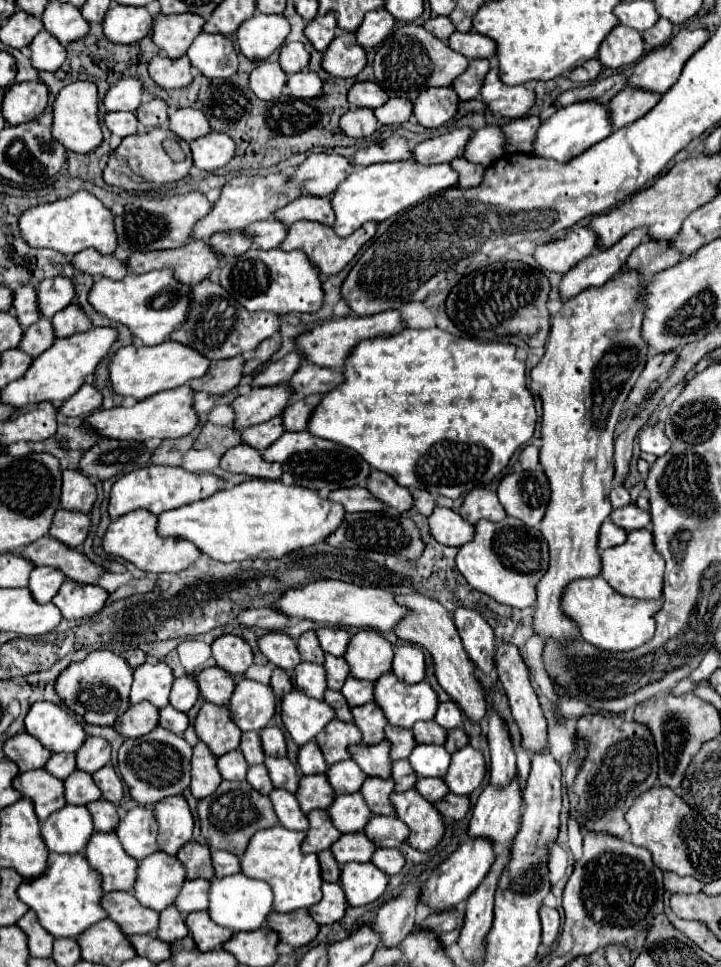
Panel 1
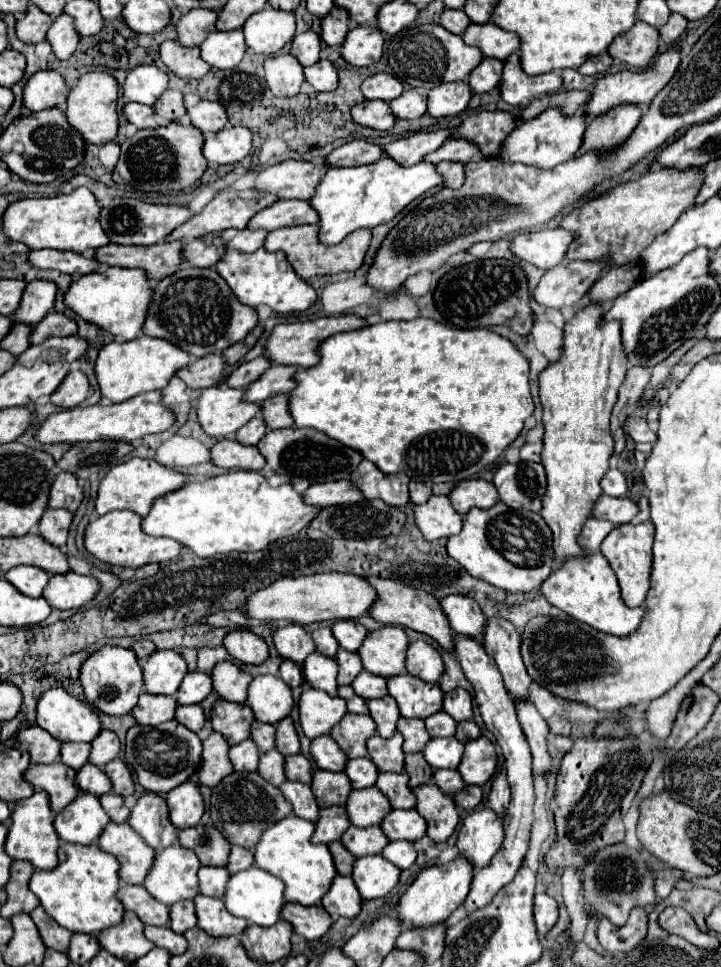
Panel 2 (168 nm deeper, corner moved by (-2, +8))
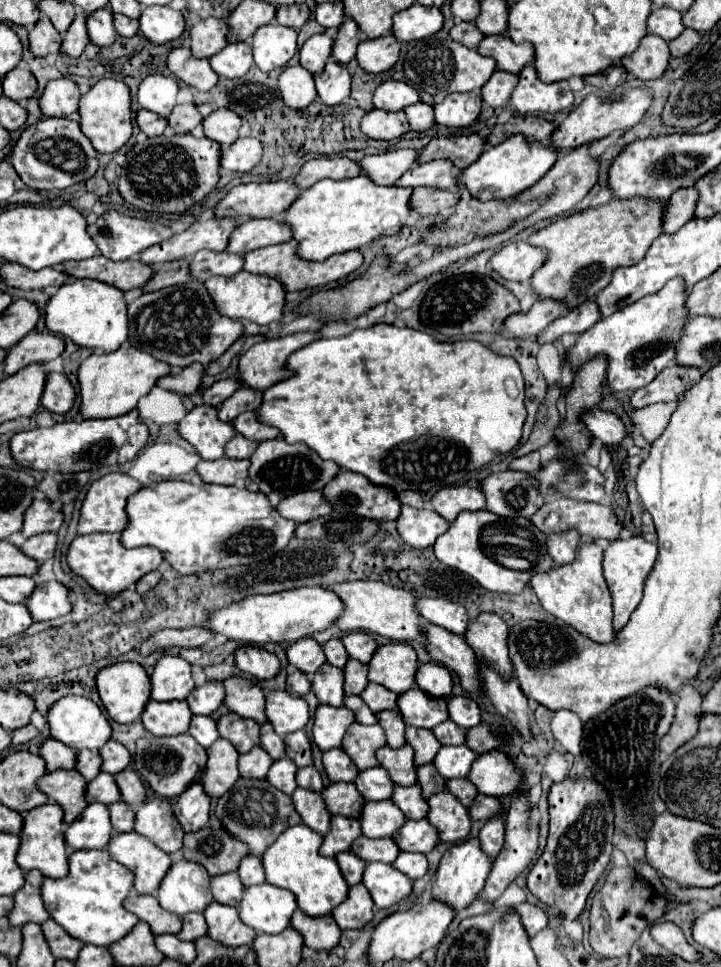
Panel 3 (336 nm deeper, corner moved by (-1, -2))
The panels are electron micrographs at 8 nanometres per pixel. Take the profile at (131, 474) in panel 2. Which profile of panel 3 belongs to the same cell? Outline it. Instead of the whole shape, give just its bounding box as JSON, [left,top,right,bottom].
[79,474,143,534]

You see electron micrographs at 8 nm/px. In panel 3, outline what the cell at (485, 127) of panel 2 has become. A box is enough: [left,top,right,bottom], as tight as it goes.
[419,134,485,168]

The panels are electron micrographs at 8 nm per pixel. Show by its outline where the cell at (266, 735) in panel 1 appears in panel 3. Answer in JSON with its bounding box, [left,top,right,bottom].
[285,730,313,768]

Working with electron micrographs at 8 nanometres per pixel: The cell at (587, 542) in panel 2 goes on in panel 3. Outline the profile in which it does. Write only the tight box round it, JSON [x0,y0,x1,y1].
[547,532,583,566]

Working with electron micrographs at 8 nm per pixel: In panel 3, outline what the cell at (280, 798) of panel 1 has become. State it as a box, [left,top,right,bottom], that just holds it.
[291,788,331,836]

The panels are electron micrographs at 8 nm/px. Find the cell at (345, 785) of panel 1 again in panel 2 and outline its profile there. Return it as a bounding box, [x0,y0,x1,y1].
[344,758,378,788]

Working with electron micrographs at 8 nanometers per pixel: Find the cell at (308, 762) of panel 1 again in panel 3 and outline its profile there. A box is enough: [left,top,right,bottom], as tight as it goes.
[323,748,359,782]

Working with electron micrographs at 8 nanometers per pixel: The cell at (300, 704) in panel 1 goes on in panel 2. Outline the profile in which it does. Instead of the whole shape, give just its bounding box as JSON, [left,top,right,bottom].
[298,688,346,738]

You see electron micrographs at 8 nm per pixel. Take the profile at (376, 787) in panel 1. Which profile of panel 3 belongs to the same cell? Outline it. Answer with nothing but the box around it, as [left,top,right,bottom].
[391,784,427,820]

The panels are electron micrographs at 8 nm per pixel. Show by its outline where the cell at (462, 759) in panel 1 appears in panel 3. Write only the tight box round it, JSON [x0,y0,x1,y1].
[467,750,521,796]

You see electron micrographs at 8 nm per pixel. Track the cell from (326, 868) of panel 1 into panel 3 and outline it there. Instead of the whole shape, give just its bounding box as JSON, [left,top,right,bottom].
[335,852,365,886]

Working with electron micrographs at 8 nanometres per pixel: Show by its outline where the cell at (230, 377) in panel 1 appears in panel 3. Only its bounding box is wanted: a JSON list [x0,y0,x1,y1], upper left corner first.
[157,364,205,396]

